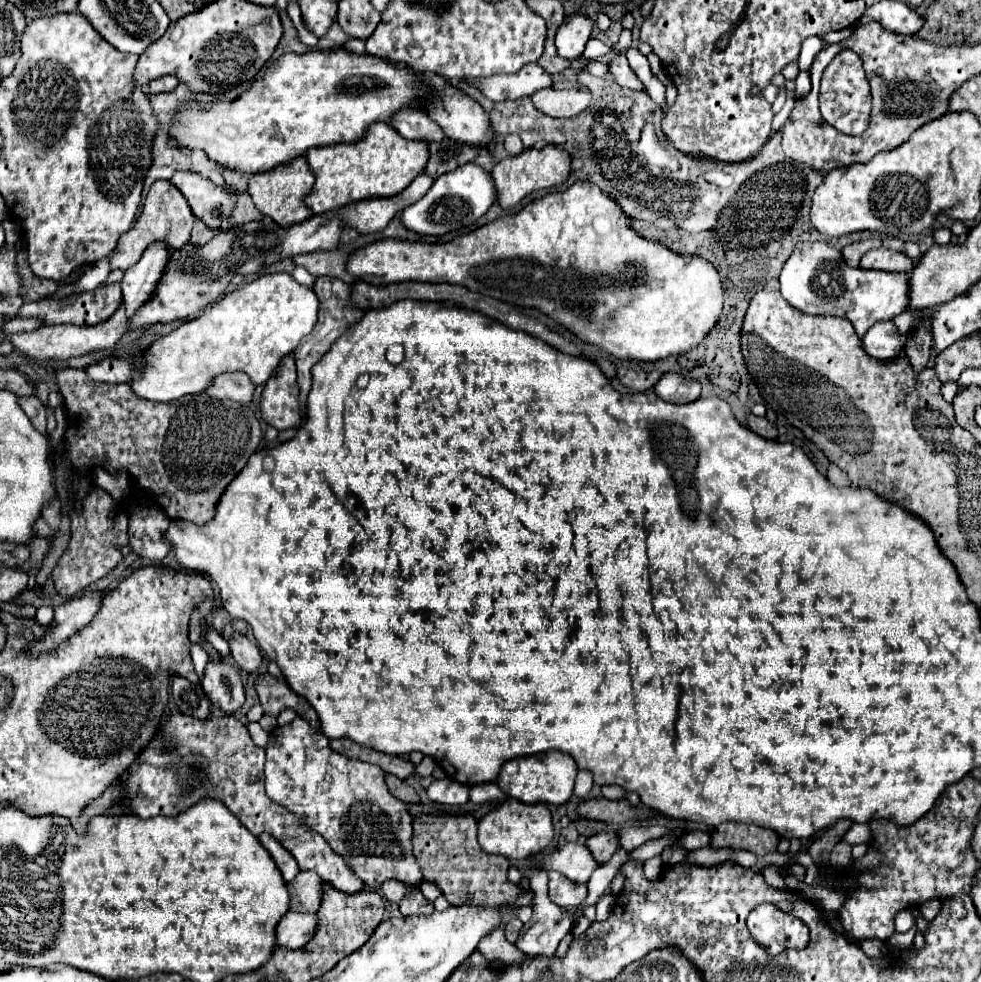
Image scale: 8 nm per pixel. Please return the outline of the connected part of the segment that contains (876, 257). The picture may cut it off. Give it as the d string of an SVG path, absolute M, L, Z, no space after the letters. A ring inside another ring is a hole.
M880 247L880 249L872 249L868 251L862 261L860 261L862 269L874 269L874 271L888 271L888 273L910 273L914 263L908 259L908 255Z

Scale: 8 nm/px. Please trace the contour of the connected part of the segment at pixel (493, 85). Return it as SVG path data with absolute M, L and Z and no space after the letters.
M530 63L518 75L490 77L490 79L480 79L480 81L476 79L476 81L468 81L468 83L480 87L488 99L502 101L502 99L532 97L540 89L552 87L552 77L546 71L542 71L540 65Z

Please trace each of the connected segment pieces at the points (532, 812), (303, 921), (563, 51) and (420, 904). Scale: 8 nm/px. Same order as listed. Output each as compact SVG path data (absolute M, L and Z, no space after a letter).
M508 799L498 809L484 815L478 823L478 843L486 853L504 855L514 861L522 861L526 857L536 855L538 851L546 849L554 837L552 815L546 805L526 805L518 799Z
M286 913L276 927L276 943L286 949L300 949L304 947L314 933L318 917L316 915L302 915L302 913Z
M570 15L566 21L558 27L556 33L556 49L558 55L564 59L578 59L584 53L586 41L592 33L592 21L584 15Z
M416 889L414 893L410 893L408 897L404 897L400 901L400 913L404 917L410 917L410 915L430 915L430 913L434 913L434 905L432 905L432 901L428 901L420 893L420 889Z

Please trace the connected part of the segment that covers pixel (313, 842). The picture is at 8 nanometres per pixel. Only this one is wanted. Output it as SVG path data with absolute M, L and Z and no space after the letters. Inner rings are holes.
M182 713L170 715L164 729L154 735L122 779L126 799L138 817L170 817L186 811L202 797L212 797L222 801L252 835L258 837L268 831L278 839L294 855L302 871L316 871L322 881L332 883L344 893L358 893L364 889L362 879L346 867L342 857L330 849L322 835L304 829L298 815L268 799L264 791L264 749L254 745L246 725L234 715L212 717L210 721L200 721ZM182 761L186 761L186 765L180 765Z

